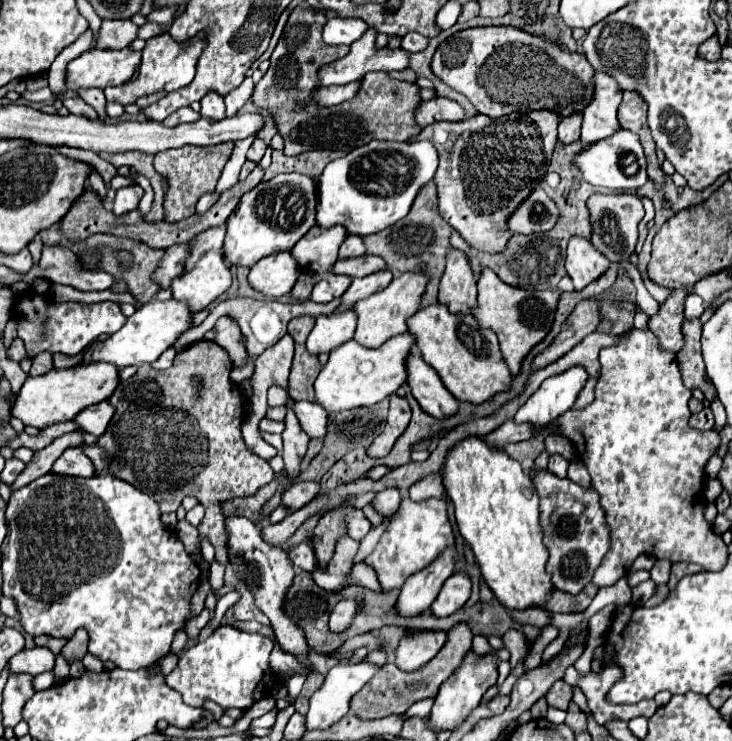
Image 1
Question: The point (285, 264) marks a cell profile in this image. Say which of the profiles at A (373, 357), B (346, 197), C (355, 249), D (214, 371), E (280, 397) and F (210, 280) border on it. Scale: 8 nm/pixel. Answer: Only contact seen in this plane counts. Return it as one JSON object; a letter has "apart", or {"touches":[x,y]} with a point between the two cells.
{"A":"apart","B":"apart","C":"apart","D":"apart","E":"apart","F":"apart"}

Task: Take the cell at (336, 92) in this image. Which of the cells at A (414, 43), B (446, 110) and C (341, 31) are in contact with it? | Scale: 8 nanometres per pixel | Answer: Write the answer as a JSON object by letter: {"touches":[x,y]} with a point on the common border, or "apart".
{"A":"apart","B":"apart","C":"apart"}

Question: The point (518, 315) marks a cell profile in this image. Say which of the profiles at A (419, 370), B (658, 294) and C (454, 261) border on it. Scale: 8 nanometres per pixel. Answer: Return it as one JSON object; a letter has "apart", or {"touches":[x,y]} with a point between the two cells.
{"A":"apart","B":"apart","C":{"touches":[477,296]}}

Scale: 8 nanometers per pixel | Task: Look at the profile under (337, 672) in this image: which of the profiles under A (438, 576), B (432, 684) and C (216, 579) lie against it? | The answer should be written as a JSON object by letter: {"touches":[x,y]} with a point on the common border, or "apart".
{"A":"apart","B":{"touches":[360,689]},"C":"apart"}

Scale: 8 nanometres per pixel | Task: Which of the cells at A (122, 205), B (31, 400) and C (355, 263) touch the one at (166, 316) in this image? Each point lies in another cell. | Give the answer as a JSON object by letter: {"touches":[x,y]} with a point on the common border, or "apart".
{"A":"apart","B":{"touches":[103,360]},"C":"apart"}

